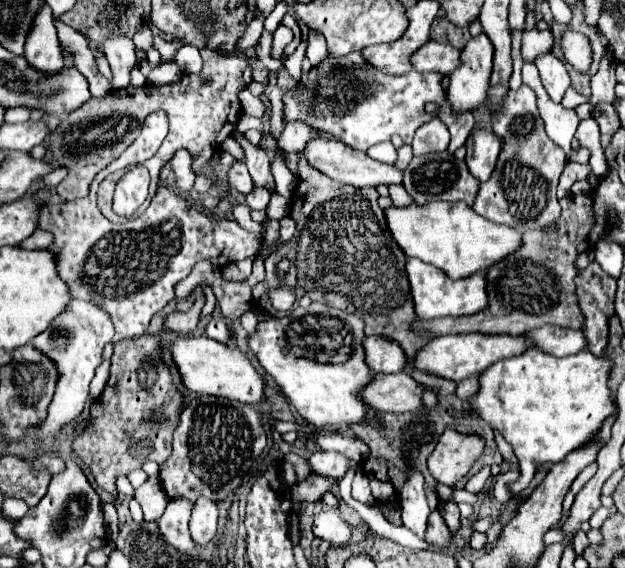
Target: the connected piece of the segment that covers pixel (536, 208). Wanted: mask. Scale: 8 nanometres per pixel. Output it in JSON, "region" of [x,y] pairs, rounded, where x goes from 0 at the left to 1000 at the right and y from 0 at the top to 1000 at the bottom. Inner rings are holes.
{"region":[[[832,151],[829,162],[816,162],[803,194],[787,204],[787,229],[806,254],[784,317],[768,324],[755,370],[794,394],[810,394],[832,408],[877,398],[896,380],[890,327],[906,292],[906,271],[870,232],[870,215],[858,187],[858,162],[848,151]]]}

